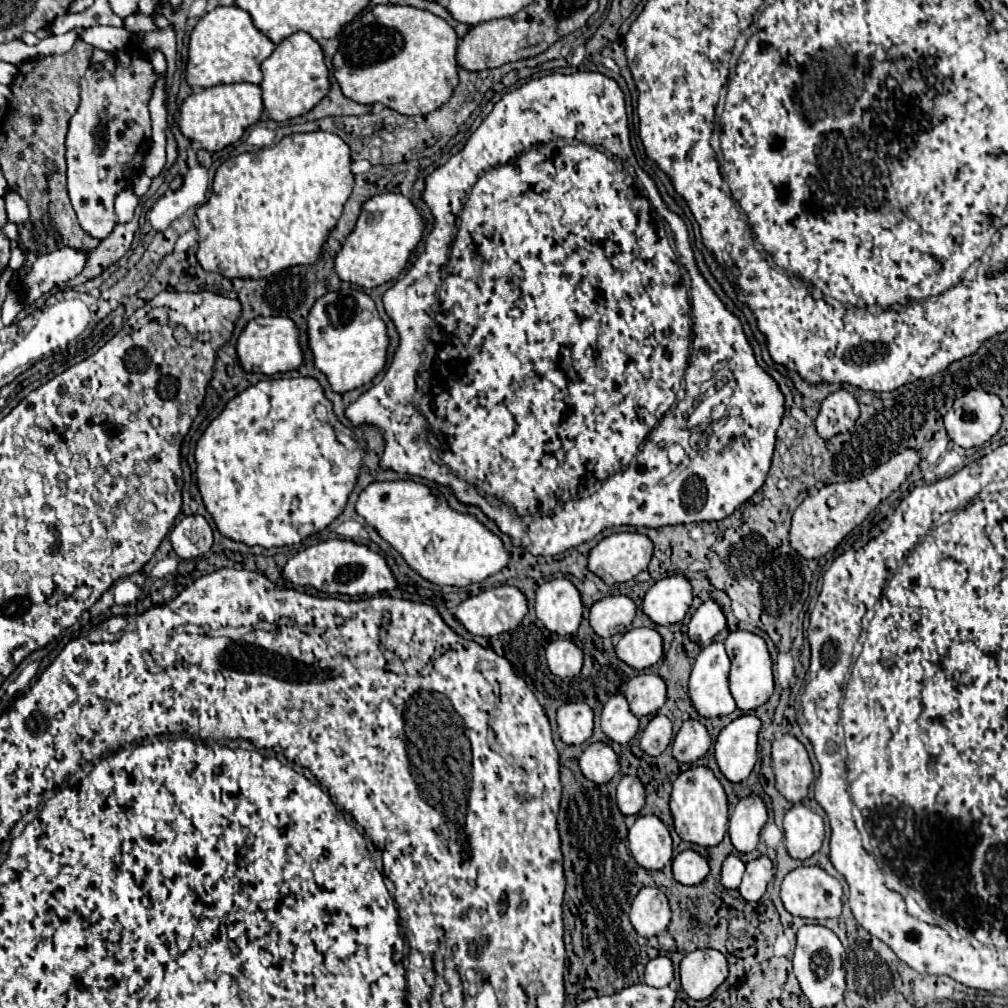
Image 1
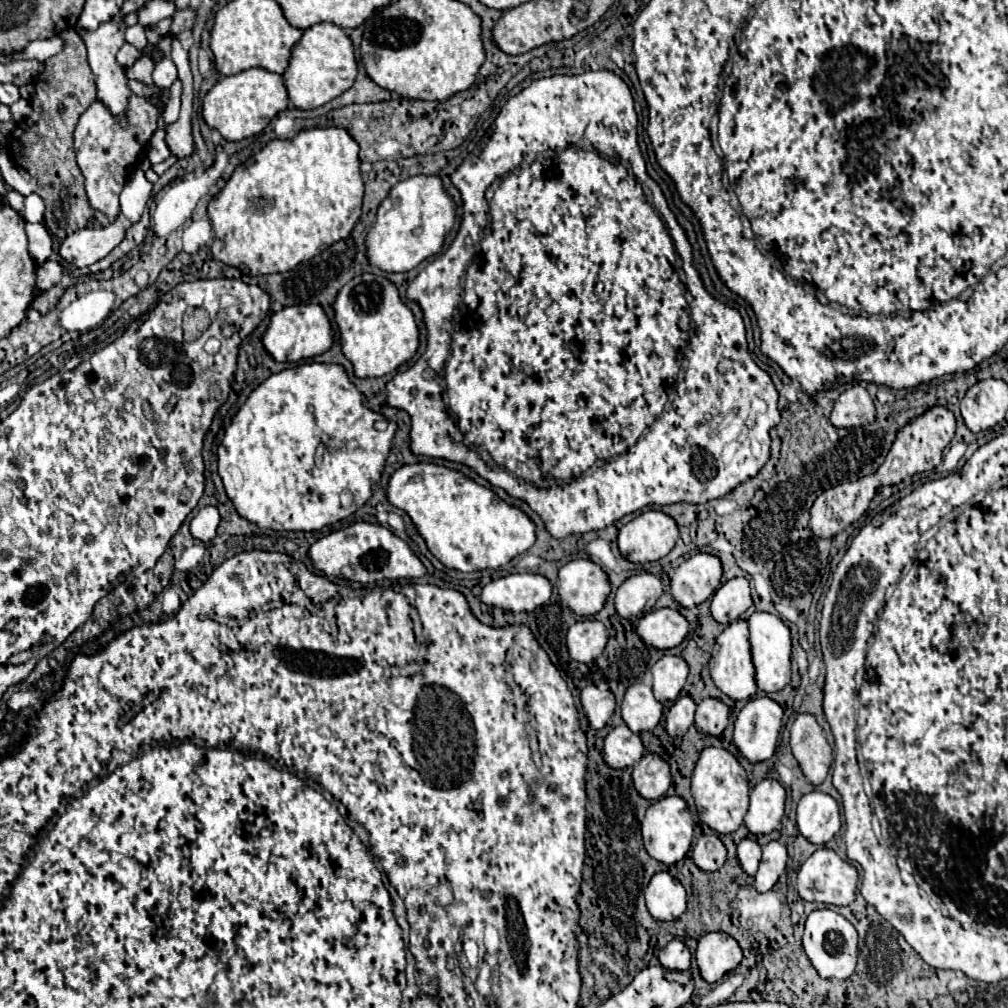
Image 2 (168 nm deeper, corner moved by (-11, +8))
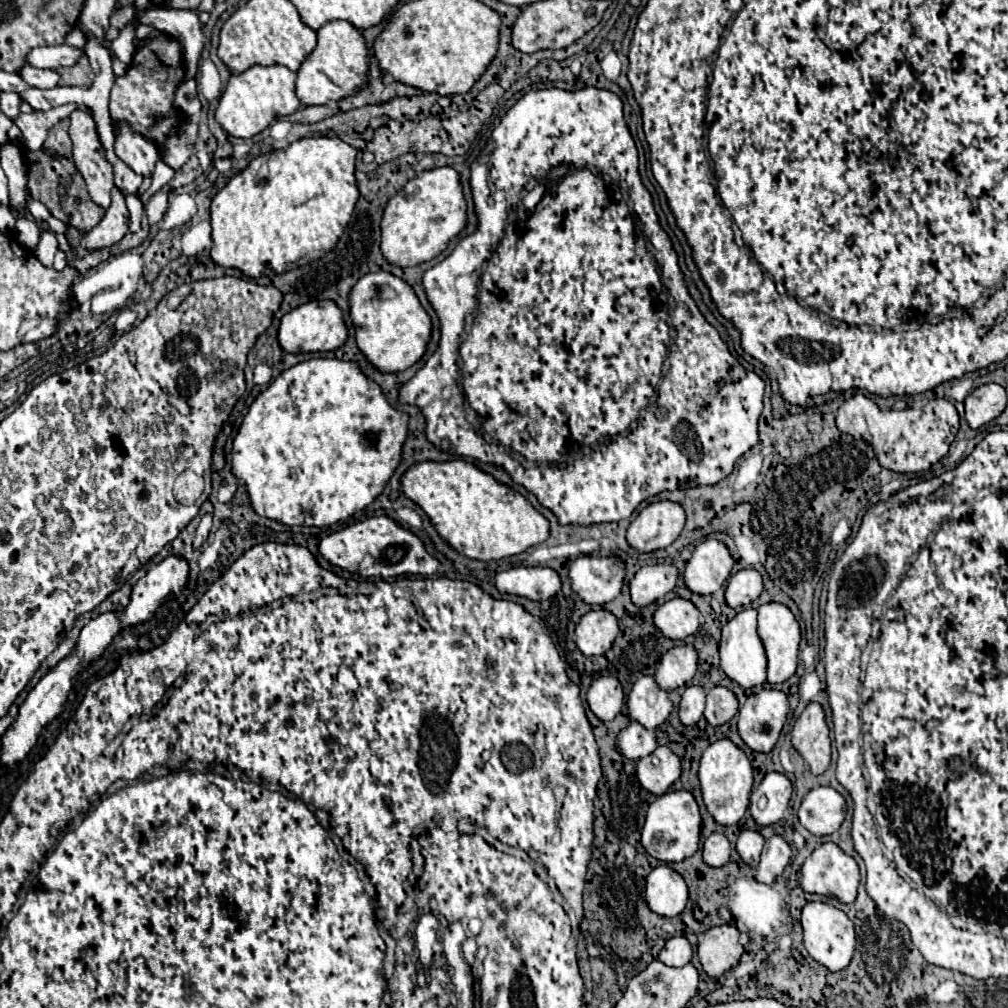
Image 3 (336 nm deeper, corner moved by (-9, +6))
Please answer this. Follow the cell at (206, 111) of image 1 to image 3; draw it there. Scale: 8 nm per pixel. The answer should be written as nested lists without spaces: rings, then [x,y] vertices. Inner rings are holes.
[[[253,65],[243,73],[231,75],[219,99],[219,107],[215,113],[217,121],[233,137],[247,139],[261,133],[277,117],[291,115],[301,107],[301,101],[295,95],[295,79],[297,75],[289,71],[285,65],[271,65],[271,67]]]

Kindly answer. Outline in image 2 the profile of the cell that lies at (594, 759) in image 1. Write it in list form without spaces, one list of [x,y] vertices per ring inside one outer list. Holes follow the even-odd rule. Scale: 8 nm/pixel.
[[[619,725],[605,737],[603,757],[611,769],[627,769],[643,757],[643,743],[627,725]]]

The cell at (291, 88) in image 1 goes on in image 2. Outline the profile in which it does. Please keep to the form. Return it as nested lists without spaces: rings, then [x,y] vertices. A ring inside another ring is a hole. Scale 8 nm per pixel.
[[[317,23],[303,31],[301,39],[291,49],[289,65],[283,73],[283,83],[289,93],[289,101],[295,109],[317,109],[343,91],[347,91],[357,77],[357,61],[353,55],[353,43],[345,31],[333,23]]]

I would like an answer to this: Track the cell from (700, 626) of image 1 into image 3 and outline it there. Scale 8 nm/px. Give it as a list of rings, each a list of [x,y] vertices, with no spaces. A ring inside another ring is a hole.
[[[741,569],[729,577],[725,601],[731,607],[749,607],[763,593],[763,577],[757,569]]]

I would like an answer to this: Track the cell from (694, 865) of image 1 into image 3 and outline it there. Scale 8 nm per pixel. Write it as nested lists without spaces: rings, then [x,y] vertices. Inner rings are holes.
[[[711,833],[703,843],[703,861],[711,867],[721,867],[729,861],[731,845],[723,833]]]

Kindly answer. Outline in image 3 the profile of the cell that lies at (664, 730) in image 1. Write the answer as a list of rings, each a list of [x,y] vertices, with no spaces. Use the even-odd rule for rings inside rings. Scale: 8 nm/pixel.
[[[699,685],[687,687],[679,705],[681,723],[695,725],[703,717],[703,709],[705,709],[705,689]]]

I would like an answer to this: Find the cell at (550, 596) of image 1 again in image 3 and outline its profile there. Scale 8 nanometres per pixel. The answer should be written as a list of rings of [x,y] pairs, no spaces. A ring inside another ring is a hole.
[[[581,555],[569,567],[573,591],[589,605],[605,605],[613,601],[623,587],[625,563],[615,557]]]

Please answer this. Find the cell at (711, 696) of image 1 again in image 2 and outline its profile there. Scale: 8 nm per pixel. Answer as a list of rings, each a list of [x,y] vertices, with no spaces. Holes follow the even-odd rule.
[[[735,621],[731,623],[715,641],[709,661],[709,673],[715,683],[715,687],[731,697],[733,701],[739,699],[751,699],[757,693],[757,685],[753,679],[753,663],[751,663],[751,647],[749,647],[749,633],[747,633],[747,621]]]

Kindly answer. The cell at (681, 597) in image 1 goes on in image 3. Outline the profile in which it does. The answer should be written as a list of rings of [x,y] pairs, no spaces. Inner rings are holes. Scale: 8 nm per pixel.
[[[717,539],[703,541],[685,565],[685,583],[693,593],[711,595],[719,591],[733,569],[733,557],[725,543]]]

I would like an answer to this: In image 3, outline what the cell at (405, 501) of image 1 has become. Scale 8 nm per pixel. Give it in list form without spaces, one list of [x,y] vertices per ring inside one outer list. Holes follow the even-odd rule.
[[[469,461],[415,463],[401,483],[405,495],[429,515],[439,535],[465,557],[479,561],[511,557],[549,537],[549,521],[519,491],[499,483]]]

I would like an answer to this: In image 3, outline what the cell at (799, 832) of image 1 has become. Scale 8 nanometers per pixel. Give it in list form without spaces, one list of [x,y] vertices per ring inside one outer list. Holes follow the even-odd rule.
[[[815,787],[805,795],[799,807],[799,821],[813,835],[831,835],[841,827],[845,809],[845,797],[833,787]]]

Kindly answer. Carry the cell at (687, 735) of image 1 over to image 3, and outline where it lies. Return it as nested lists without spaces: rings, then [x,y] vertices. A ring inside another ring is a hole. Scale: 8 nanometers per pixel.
[[[717,685],[707,693],[705,719],[709,721],[709,725],[719,727],[729,719],[733,719],[735,713],[737,713],[737,697],[731,689]]]

